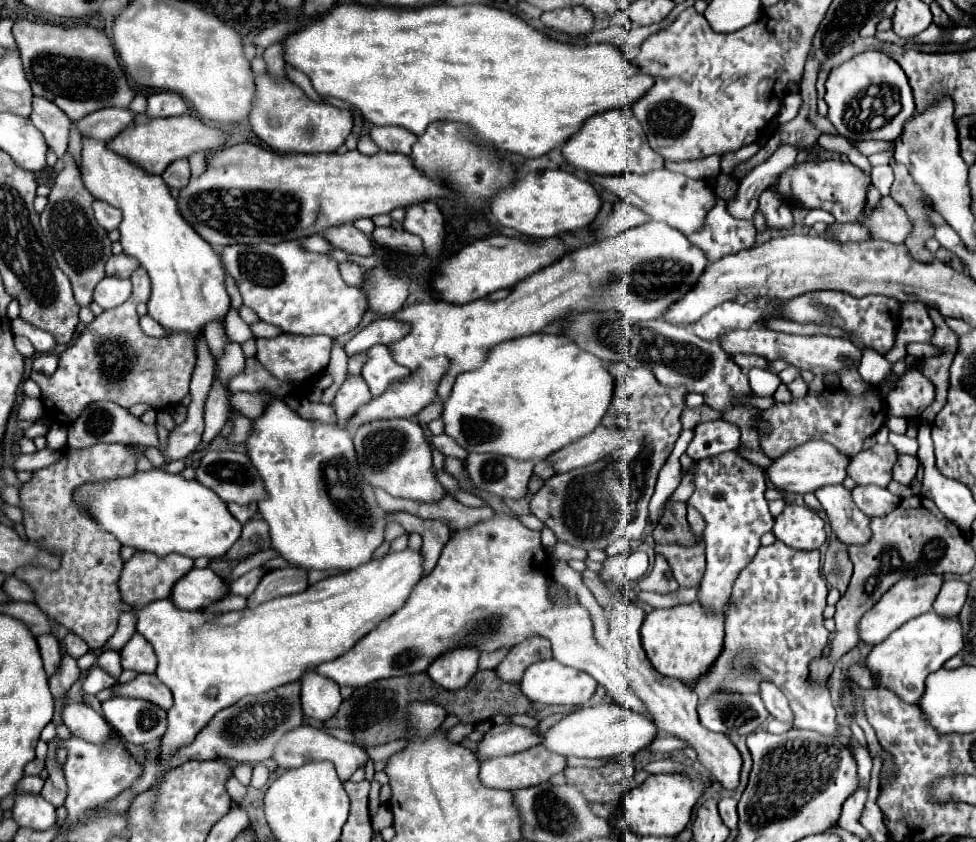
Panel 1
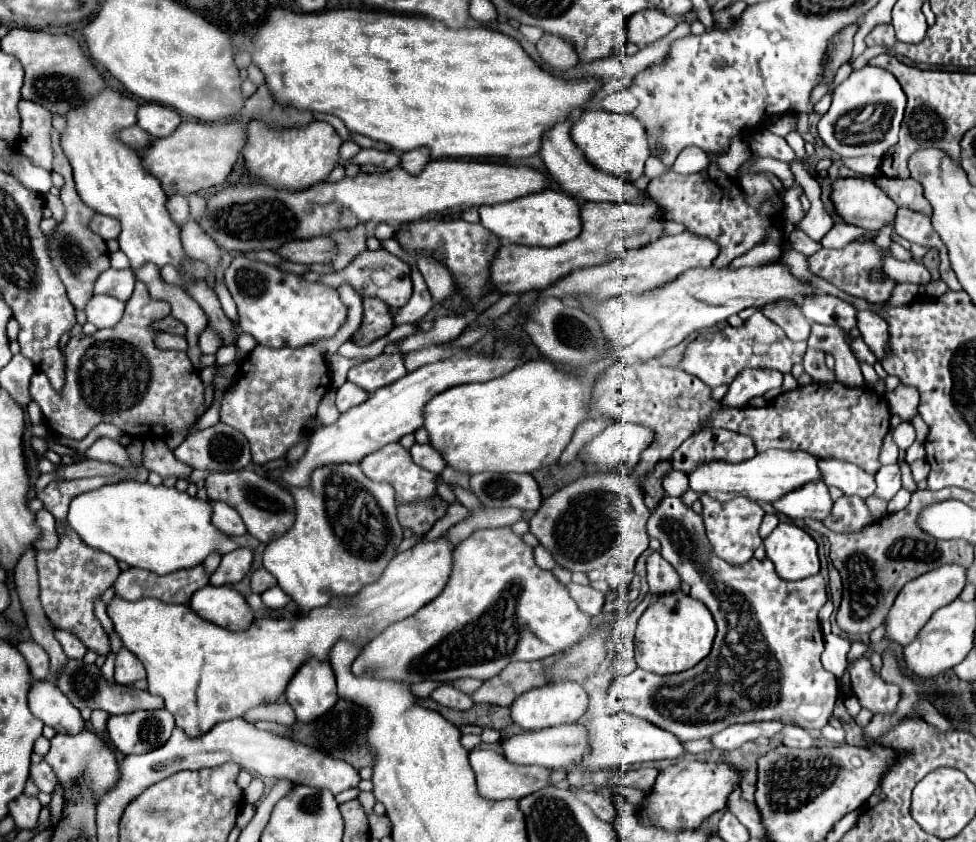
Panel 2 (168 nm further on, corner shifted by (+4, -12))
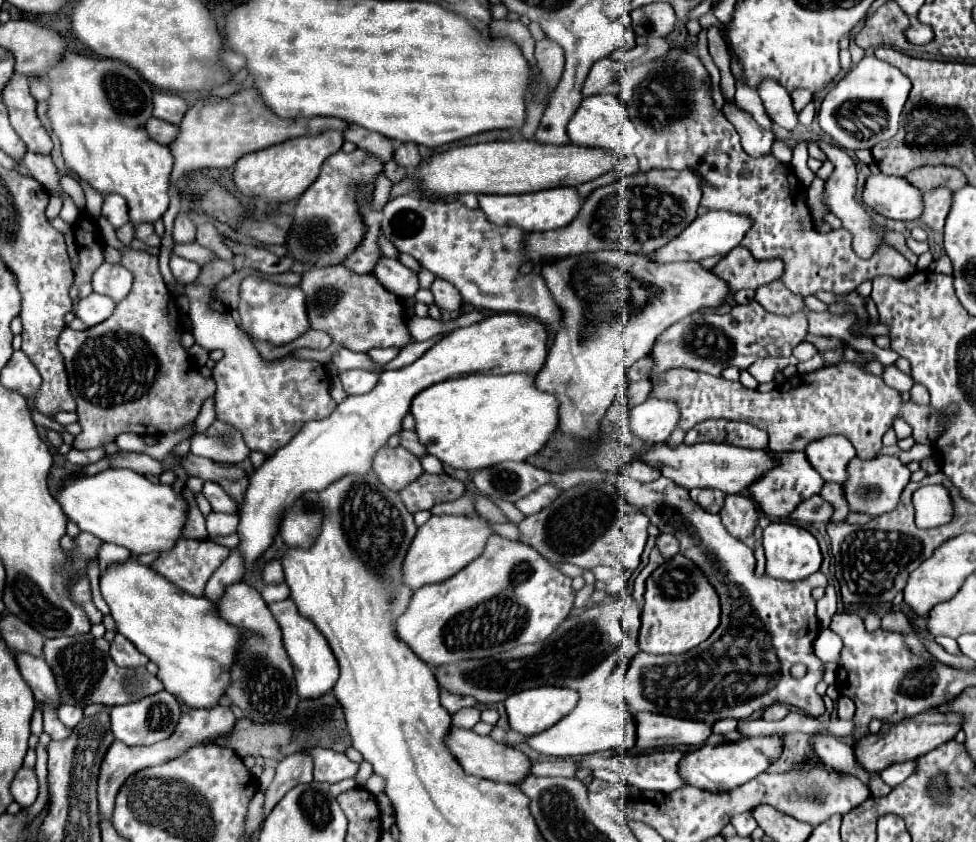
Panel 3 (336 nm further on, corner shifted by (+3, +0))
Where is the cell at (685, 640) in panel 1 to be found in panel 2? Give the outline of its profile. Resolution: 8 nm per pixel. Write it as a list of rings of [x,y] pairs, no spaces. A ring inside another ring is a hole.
[[[682,591],[660,595],[658,599],[660,605],[650,605],[638,619],[634,637],[636,663],[640,669],[656,675],[672,675],[692,669],[710,653],[716,637],[716,623],[704,603],[684,595]]]

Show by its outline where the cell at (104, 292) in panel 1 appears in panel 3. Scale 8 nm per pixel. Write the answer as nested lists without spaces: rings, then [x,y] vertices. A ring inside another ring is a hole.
[[[91,293],[89,297],[79,301],[75,315],[85,323],[85,327],[93,327],[93,325],[99,325],[101,321],[109,319],[113,311],[115,311],[115,305],[113,305],[113,301],[109,301],[109,297]]]

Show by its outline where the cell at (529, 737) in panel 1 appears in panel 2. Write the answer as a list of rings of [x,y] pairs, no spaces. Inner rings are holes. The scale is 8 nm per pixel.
[[[560,725],[540,731],[526,731],[502,741],[502,755],[516,765],[542,765],[548,769],[560,769],[578,763],[580,757],[584,757],[584,753],[586,753],[586,733],[582,725]]]

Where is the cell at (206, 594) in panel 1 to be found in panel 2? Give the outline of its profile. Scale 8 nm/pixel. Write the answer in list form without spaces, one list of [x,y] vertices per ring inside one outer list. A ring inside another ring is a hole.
[[[206,585],[198,589],[190,599],[188,607],[202,619],[208,619],[210,623],[234,631],[246,629],[254,619],[254,611],[248,607],[244,597],[228,585],[224,587]]]

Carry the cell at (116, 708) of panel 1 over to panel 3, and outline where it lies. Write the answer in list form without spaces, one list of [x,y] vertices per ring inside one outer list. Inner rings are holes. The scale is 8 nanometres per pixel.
[[[159,691],[129,705],[111,709],[111,731],[125,745],[153,745],[173,735],[181,717],[181,705],[169,691]]]

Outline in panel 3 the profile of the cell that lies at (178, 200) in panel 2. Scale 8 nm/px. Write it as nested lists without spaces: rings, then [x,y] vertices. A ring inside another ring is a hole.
[[[179,213],[173,227],[173,239],[175,243],[191,243],[195,241],[195,225],[185,213]]]

